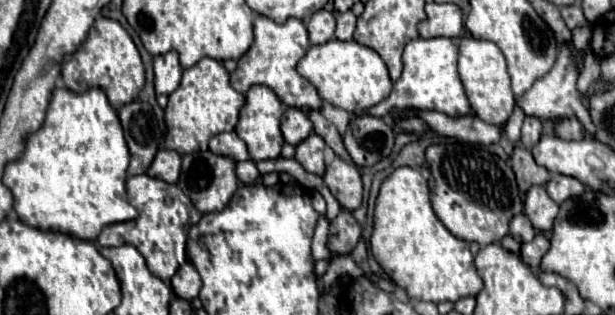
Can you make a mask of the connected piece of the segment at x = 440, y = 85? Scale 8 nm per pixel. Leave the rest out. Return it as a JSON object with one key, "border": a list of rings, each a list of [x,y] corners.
{"border":[[[419,37],[419,39],[409,41],[403,51],[403,73],[395,81],[391,95],[379,105],[367,109],[365,113],[353,113],[349,122],[355,121],[361,115],[373,115],[373,117],[387,119],[387,113],[393,107],[395,109],[417,109],[417,111],[439,111],[449,117],[461,117],[461,115],[471,113],[467,95],[459,79],[457,61],[459,61],[459,49],[447,37],[435,37],[435,39]]]}

